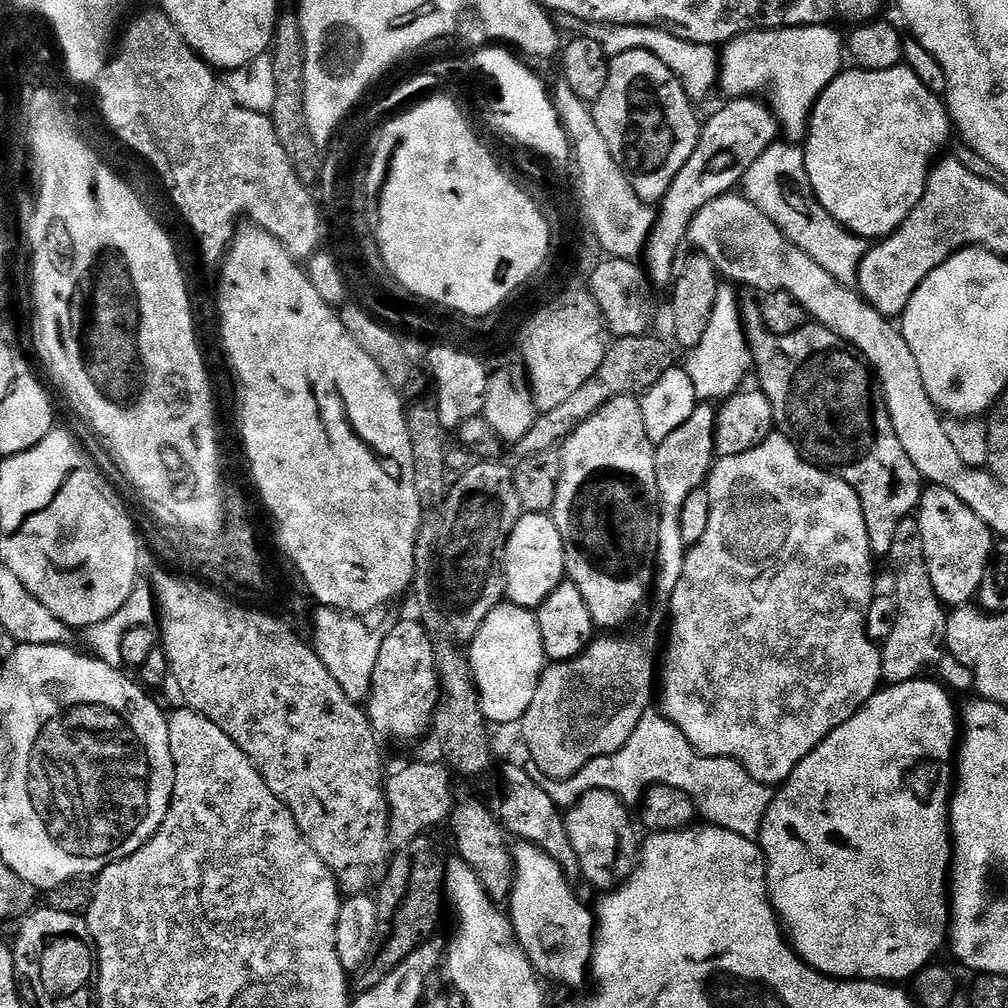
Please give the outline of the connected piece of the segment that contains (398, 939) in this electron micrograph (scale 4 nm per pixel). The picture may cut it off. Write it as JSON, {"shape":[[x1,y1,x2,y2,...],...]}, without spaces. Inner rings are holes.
{"shape":[[421,838,412,841,412,869,408,872,408,893,400,900,396,913,392,916,392,933,380,952,380,957,373,959,363,970,355,973,354,988,357,993,368,992,382,978,386,978,410,954,414,954,425,938,431,937,440,920,440,900,442,904,442,893,444,892,444,869,446,867,445,857,440,857,440,852,432,844,427,844,427,839],[377,958,377,960,376,960]]}

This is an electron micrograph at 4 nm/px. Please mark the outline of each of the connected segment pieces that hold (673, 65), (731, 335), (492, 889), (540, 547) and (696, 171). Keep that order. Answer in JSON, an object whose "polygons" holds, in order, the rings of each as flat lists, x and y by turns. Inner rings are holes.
{"polygons":[[[621,24,613,27,605,36,602,36,602,43,609,53,625,52,626,50,646,50,650,54,654,54,658,58,662,58,662,62,666,62,666,66,670,66,670,70,682,82,682,86,688,92,688,97,694,102,700,102,708,96,711,88,717,87,720,79,720,57,717,49,711,44,695,44,694,42,686,42,674,38,674,34,663,32,660,28,642,28,638,24]],[[721,283,718,298,714,298,714,310,710,314,710,326,698,347,687,353,688,361,682,364,694,382,694,394,700,402,723,402,741,391,743,382,753,371,752,352,748,349,748,333,742,319,742,300,736,297,737,289,731,283]],[[457,803,450,817,452,836,456,839,459,859,465,860,478,874,482,886,488,891,493,901,500,902,504,895,507,897,514,888,514,869,512,867,512,848,508,844,509,837,506,829,500,823,497,813,492,812,484,804]],[[529,512,521,515,514,526,510,538,504,547,504,595,511,603,520,608,535,610,542,602,566,579,564,566,564,547,562,534,558,534,558,526,553,522,551,515,543,512]],[[732,98,725,108,720,108,700,129,700,141,694,146,686,166,678,170,678,178,658,204,658,219,648,237,648,247,642,253,642,264,653,285,673,283,678,272,676,255,688,240,688,227,692,219,719,196,729,195,732,188,743,181,746,170,766,154,770,145,781,135,780,123,771,107,760,98]]]}

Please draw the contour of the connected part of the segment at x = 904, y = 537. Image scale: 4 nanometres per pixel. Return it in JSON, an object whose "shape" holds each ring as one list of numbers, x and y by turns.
{"shape":[[909,518,898,526,898,534,894,534,894,546,890,557,891,571,896,573,897,592,896,600,899,604,897,624,893,628,888,640,882,644,882,670,883,679,888,684,901,684,910,682,923,677,928,667,935,665,942,655,942,649,945,647,944,635,948,625,949,613,945,605,941,604,938,594,934,594,934,582,930,582,930,574,926,570,926,558,922,550,922,534,918,530,915,519]]}

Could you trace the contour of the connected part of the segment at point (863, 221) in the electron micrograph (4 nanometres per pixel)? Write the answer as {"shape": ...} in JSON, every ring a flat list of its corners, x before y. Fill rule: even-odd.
{"shape":[[901,66,873,72,853,67,852,72,848,71,841,71,812,107,808,134,802,144,806,174,820,205,846,231,863,240,879,242,893,236,904,225,914,206,918,206,926,190,928,175,941,155,939,152,947,146,948,135,951,132,953,135,954,125,945,101,931,92,914,70]]}

